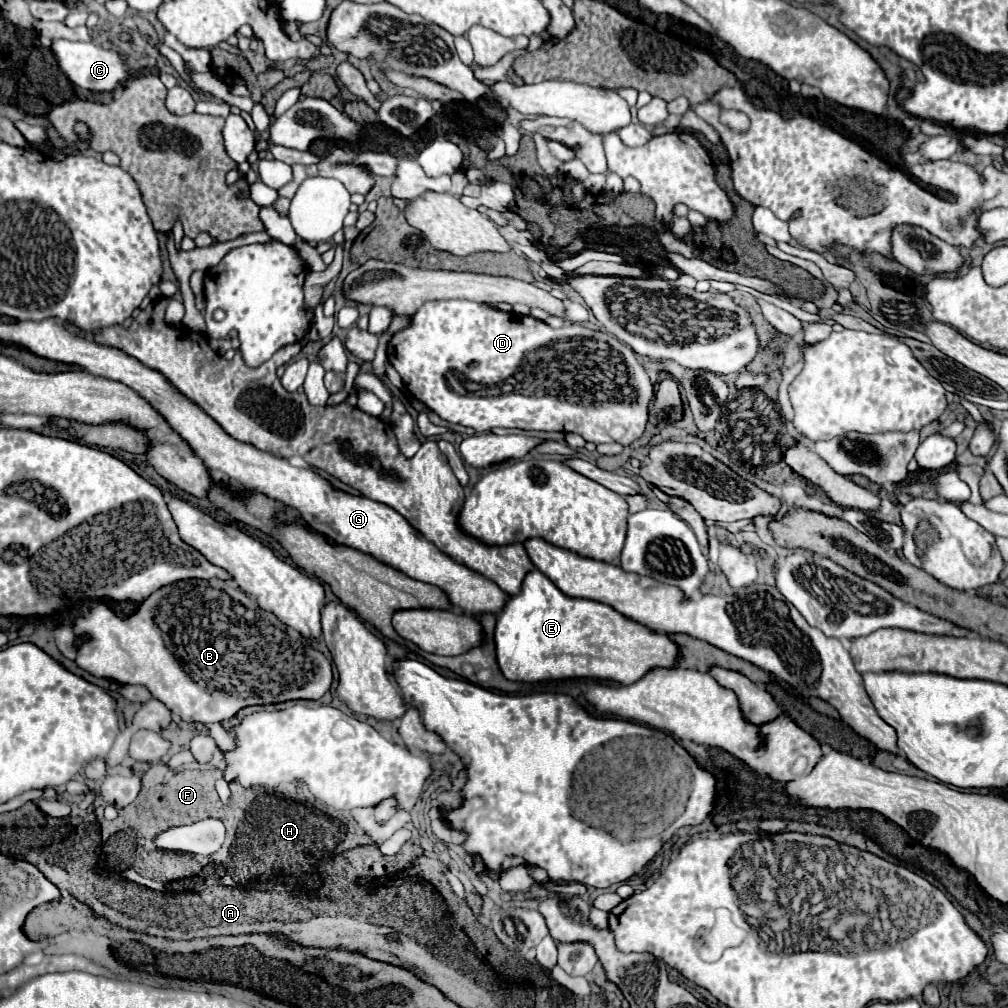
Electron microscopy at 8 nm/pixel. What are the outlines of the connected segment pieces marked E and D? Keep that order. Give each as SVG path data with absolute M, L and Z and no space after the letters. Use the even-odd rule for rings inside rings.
M532 571L532 575L528 573L524 583L522 583L522 591L518 595L514 595L512 601L508 601L504 605L504 609L500 611L494 641L496 641L498 665L504 673L504 677L510 681L526 681L526 683L558 681L558 679L604 679L604 681L616 681L616 683L636 683L636 679L640 679L640 675L644 675L644 671L648 671L648 667L676 667L680 661L680 647L668 637L668 633L658 633L658 631L652 631L648 627L640 627L640 623L632 623L632 619L624 619L624 615L620 615L618 611L612 611L612 607L608 607L606 603L592 601L592 599L568 597L540 571Z
M430 301L412 317L410 327L398 331L388 343L388 361L400 373L404 387L430 411L454 425L472 427L478 433L492 427L576 433L586 441L630 445L642 437L648 421L648 403L654 385L638 363L636 353L614 335L582 325L552 329L518 313L502 313L474 301Z

